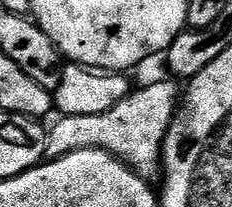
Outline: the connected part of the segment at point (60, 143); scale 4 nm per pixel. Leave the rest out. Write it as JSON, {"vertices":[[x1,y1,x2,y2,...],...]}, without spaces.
{"vertices":[[150,83,139,91,137,88,124,101,108,109,108,113,96,113,92,117,61,116,57,120,59,123,49,128,46,159,59,159,77,151,107,151,121,159,140,178,157,180,163,174,162,146,180,106,180,87,178,91,179,84,174,83]]}

